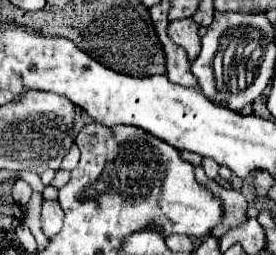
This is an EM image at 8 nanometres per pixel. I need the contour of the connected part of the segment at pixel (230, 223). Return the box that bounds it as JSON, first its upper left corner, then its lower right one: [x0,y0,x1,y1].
[195,165,249,239]

